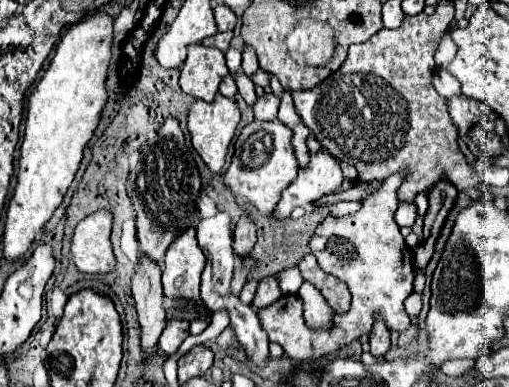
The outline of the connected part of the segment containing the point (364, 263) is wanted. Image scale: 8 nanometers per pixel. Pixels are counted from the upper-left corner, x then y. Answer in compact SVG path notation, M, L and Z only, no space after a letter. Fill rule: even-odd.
M396 172L388 176L378 186L378 190L374 190L362 200L362 208L358 212L342 218L324 218L318 224L314 236L310 238L308 246L316 256L318 264L324 266L326 274L334 274L338 280L344 280L352 294L350 310L342 316L334 316L334 328L330 332L314 332L306 328L303 302L298 295L283 295L274 304L258 310L260 324L268 334L270 342L276 342L284 348L284 354L296 362L296 370L316 370L316 360L348 346L360 334L370 334L374 312L378 312L384 318L390 330L408 330L410 318L404 310L404 300L412 294L412 256L400 234L398 224L394 222L394 212L398 208L396 192L402 186L404 178L406 172Z

